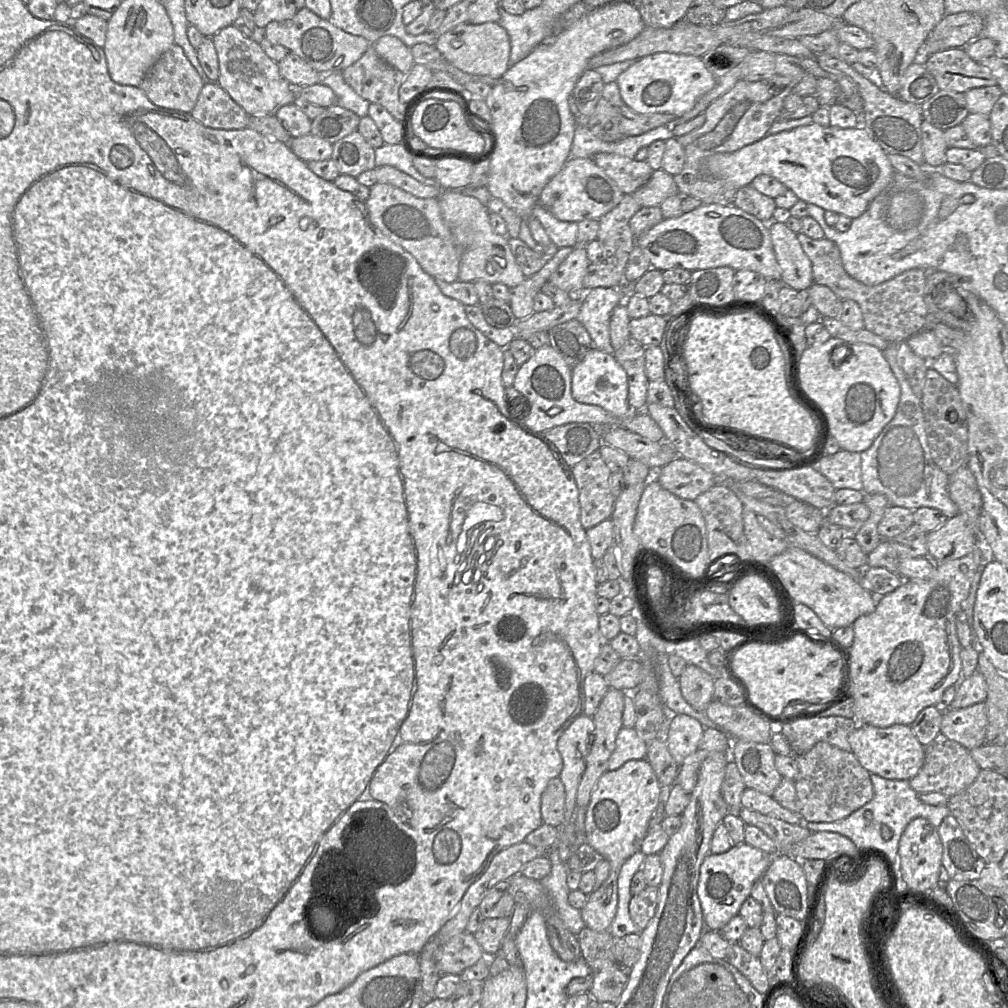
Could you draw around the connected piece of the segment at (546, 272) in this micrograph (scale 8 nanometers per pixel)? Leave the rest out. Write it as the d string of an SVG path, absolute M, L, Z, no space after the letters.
M563 247L547 261L539 272L525 280L510 290L509 305L517 320L528 318L534 313L533 303L535 295L541 291L542 286L549 281L551 275L557 270L559 265L572 252L573 247Z

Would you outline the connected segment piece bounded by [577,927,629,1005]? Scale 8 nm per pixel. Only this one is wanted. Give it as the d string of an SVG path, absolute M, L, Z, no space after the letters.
M583 928L578 934L582 957L591 968L593 983L589 995L601 1002L617 1005L629 975L624 974L612 952L613 936L610 931Z

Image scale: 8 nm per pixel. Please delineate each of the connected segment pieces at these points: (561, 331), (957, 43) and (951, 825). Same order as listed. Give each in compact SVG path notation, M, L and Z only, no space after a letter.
M577 320L558 324L547 331L549 345L573 368L594 347L585 327Z
M959 12L945 15L936 25L927 40L918 48L915 61L925 64L927 58L936 52L955 47L962 47L965 49L970 41L979 37L983 29L984 19L978 13Z
M953 815L944 817L938 833L943 847L943 874L950 879L980 879L986 862L967 839Z

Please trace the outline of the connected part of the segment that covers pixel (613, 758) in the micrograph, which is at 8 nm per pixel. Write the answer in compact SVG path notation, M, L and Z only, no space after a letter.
M622 727L608 760L608 770L616 770L629 760L646 759L647 747L648 744L638 736L634 728Z

